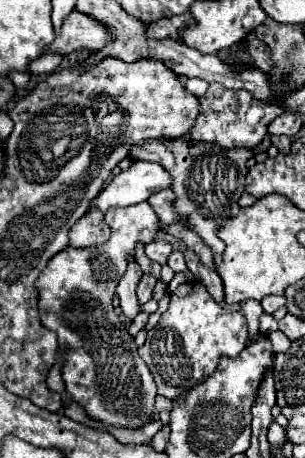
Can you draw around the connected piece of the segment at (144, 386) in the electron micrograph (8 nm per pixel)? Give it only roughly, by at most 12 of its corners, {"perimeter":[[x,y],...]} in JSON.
{"perimeter":[[147,202],[111,208],[111,238],[67,246],[37,280],[63,380],[97,420],[139,428],[157,386],[113,294]]}

